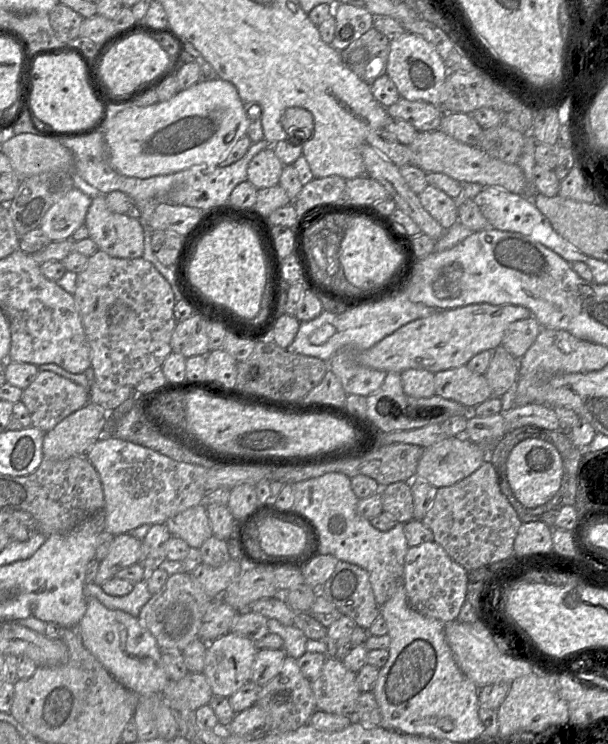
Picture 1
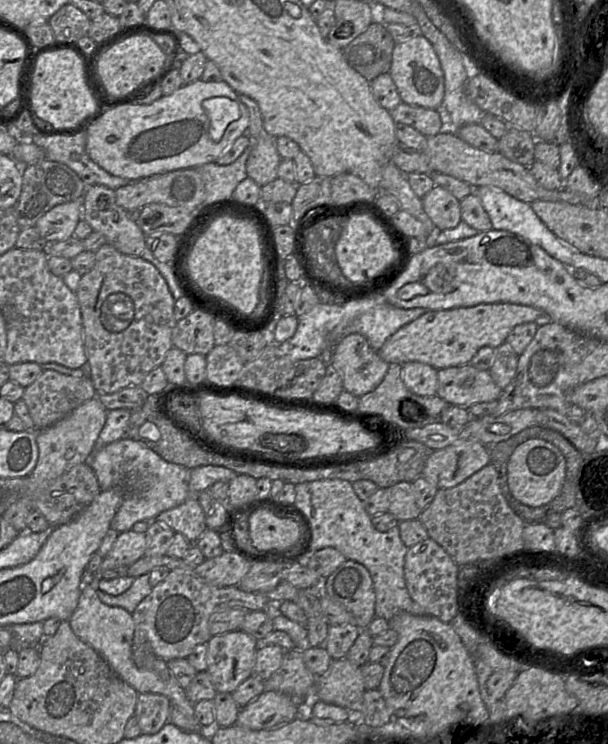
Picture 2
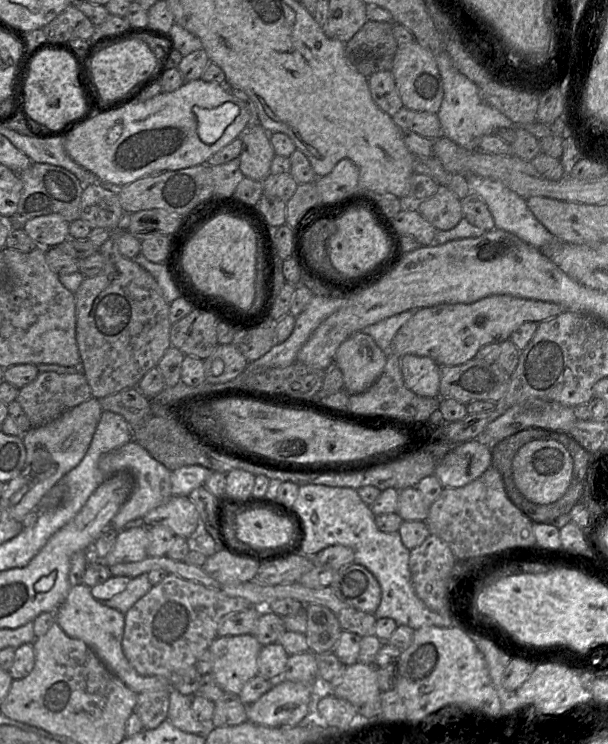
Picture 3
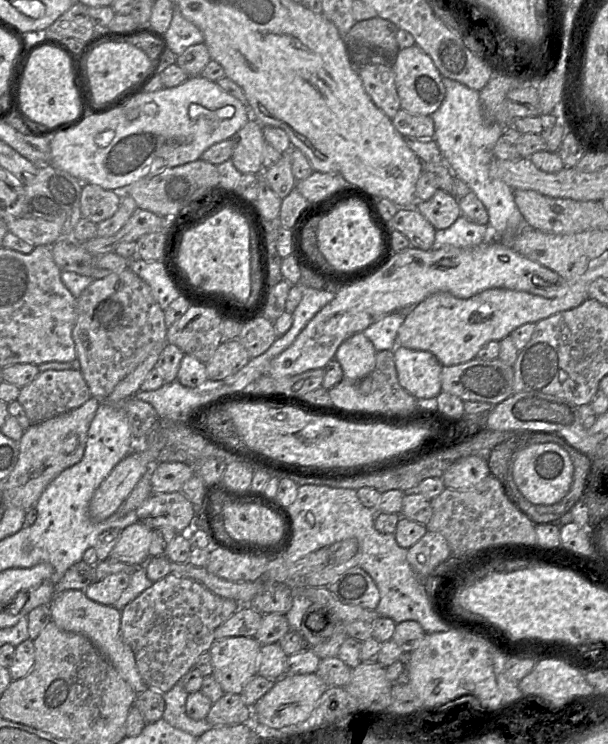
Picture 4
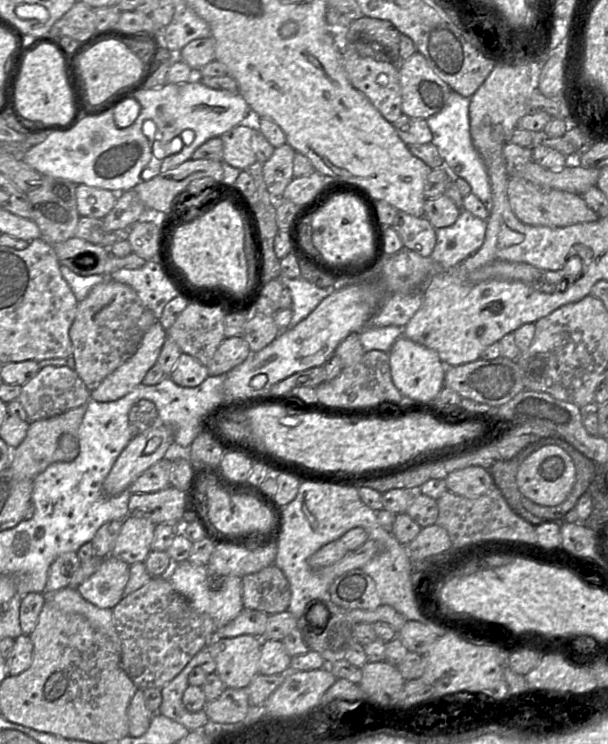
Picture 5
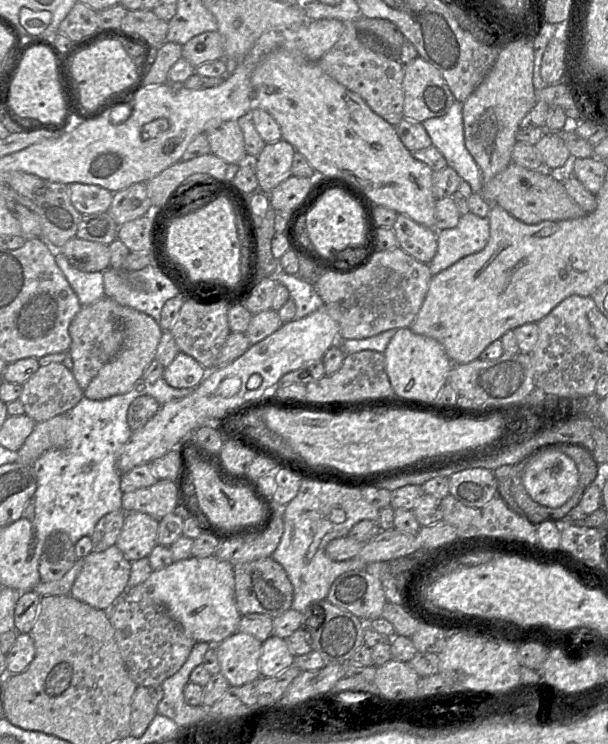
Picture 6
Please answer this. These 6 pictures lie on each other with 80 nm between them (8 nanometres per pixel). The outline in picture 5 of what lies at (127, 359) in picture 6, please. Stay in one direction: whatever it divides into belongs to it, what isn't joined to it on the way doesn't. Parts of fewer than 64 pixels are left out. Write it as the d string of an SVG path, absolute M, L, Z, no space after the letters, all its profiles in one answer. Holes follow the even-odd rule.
M157 321L143 336L135 354L109 374L91 391L90 399L97 402L116 401L142 383L146 373L156 364L167 333Z

